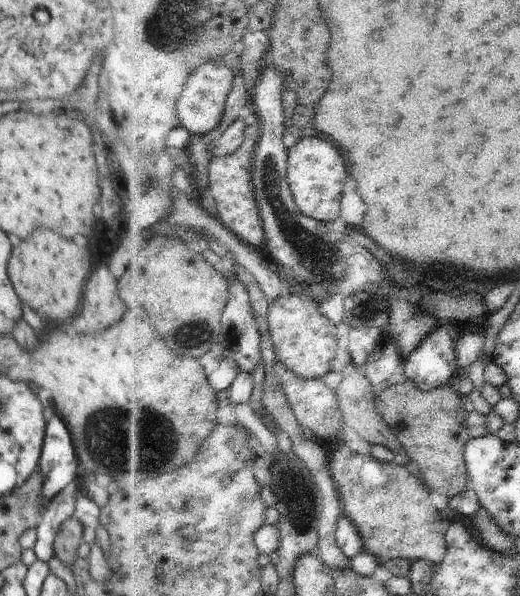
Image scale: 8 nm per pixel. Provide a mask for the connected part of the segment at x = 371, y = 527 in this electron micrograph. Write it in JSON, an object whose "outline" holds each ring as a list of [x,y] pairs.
{"outline":[[[344,441],[336,446],[330,464],[344,501],[344,514],[357,525],[367,551],[379,559],[445,562],[448,537],[441,532],[443,516],[433,506],[424,479],[415,476],[409,465],[377,460],[372,454],[353,454]]]}

